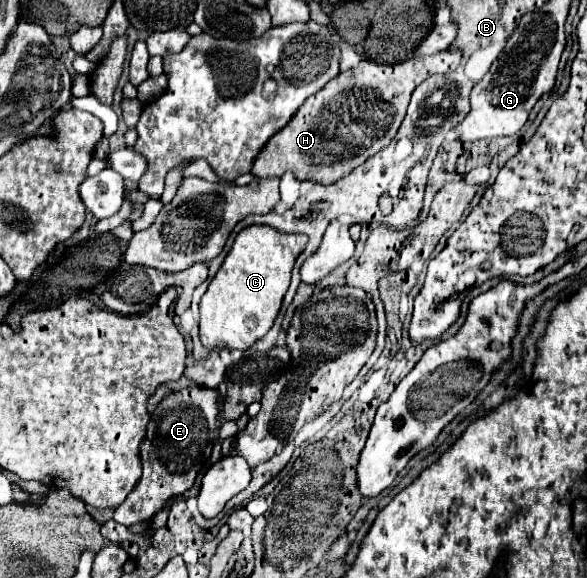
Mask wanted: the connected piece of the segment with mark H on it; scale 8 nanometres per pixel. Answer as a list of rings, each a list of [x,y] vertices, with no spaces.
[[[449,49],[433,55],[413,55],[395,65],[363,59],[357,67],[331,79],[323,91],[311,95],[295,113],[295,119],[266,143],[251,171],[257,177],[281,177],[285,171],[293,171],[299,181],[315,181],[319,185],[341,179],[391,143],[415,87],[431,75],[453,71],[459,59],[461,53]]]

